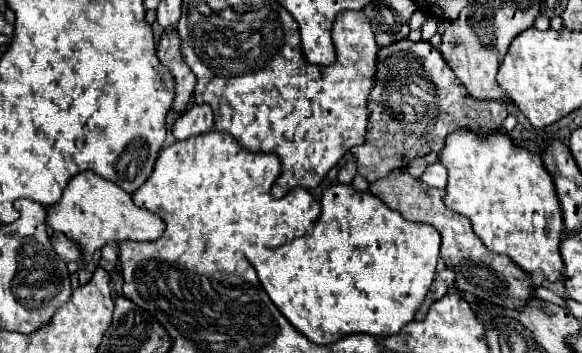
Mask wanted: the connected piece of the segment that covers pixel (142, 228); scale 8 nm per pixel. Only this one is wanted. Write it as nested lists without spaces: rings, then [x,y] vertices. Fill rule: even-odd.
[[[83,171],[71,177],[67,189],[63,191],[63,197],[47,209],[47,223],[53,231],[61,231],[77,241],[83,249],[85,261],[91,261],[93,253],[105,243],[119,243],[123,239],[155,241],[163,235],[165,229],[159,215],[137,207],[129,193],[93,171]]]

